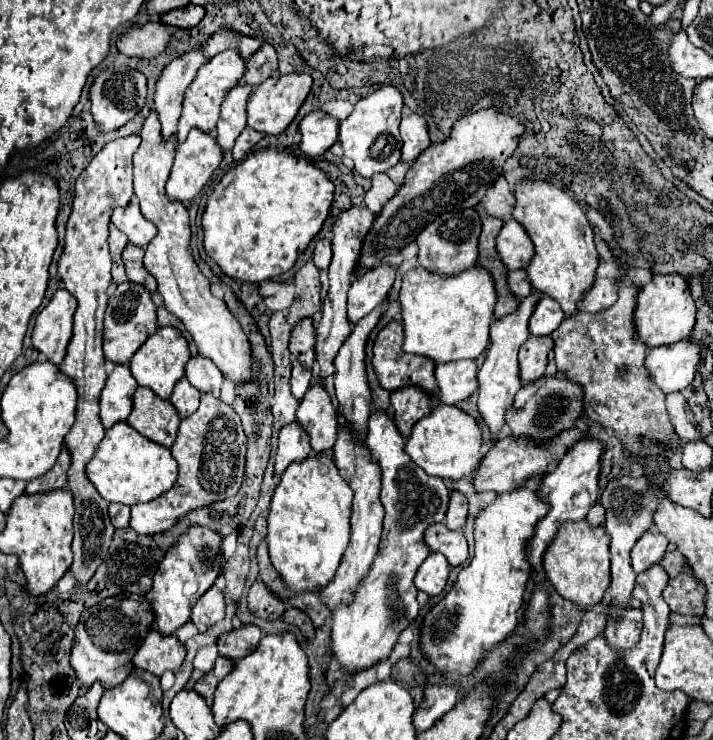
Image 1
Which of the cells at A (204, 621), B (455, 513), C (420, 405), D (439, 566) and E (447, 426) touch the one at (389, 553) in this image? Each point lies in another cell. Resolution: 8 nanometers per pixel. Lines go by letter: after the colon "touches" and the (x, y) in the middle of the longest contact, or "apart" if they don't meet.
A: apart
B: touches (447, 509)
C: touches (396, 428)
D: touches (417, 570)
E: touches (417, 464)

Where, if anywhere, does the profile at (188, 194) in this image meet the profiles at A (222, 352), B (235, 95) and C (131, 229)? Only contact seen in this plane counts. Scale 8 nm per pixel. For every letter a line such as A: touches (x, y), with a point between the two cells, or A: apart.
A: touches (167, 180)
B: touches (217, 143)
C: apart

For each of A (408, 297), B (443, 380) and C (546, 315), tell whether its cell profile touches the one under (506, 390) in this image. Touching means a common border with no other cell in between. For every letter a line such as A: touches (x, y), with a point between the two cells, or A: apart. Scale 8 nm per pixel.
A: touches (488, 335)
B: touches (477, 380)
C: touches (531, 315)

